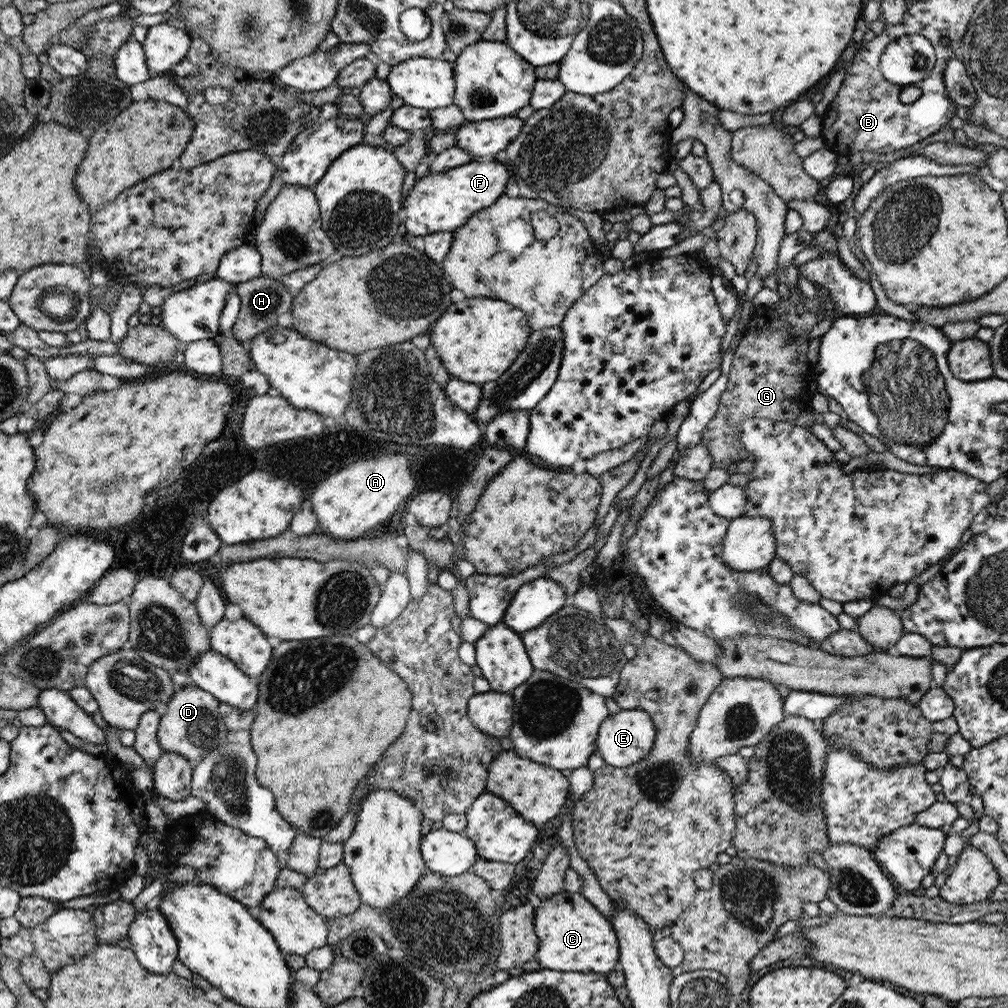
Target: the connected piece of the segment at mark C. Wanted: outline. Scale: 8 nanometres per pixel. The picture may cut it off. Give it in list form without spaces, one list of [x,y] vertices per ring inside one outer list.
[[[562,891],[541,902],[534,919],[539,938],[535,960],[541,968],[606,975],[618,966],[619,944],[612,923],[581,893]]]

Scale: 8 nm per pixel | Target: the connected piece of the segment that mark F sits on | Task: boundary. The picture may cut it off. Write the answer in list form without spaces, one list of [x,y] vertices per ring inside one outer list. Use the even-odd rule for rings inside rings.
[[[492,157],[490,158],[489,162],[472,162],[469,164],[464,164],[463,166],[456,166],[455,168],[452,168],[446,172],[440,172],[439,174],[432,174],[427,173],[426,176],[422,176],[422,178],[418,178],[414,182],[414,186],[410,192],[408,192],[408,196],[406,196],[405,200],[403,200],[403,209],[406,213],[406,217],[404,217],[404,224],[412,234],[412,236],[422,236],[425,237],[426,235],[440,232],[440,231],[452,231],[455,232],[460,225],[464,225],[466,223],[466,220],[468,220],[468,217],[472,216],[472,213],[480,212],[484,210],[484,208],[489,208],[494,204],[494,202],[502,196],[502,192],[504,192],[504,186],[506,186],[506,182],[508,182],[508,170],[502,166],[502,164],[498,164],[498,162],[491,162]]]

